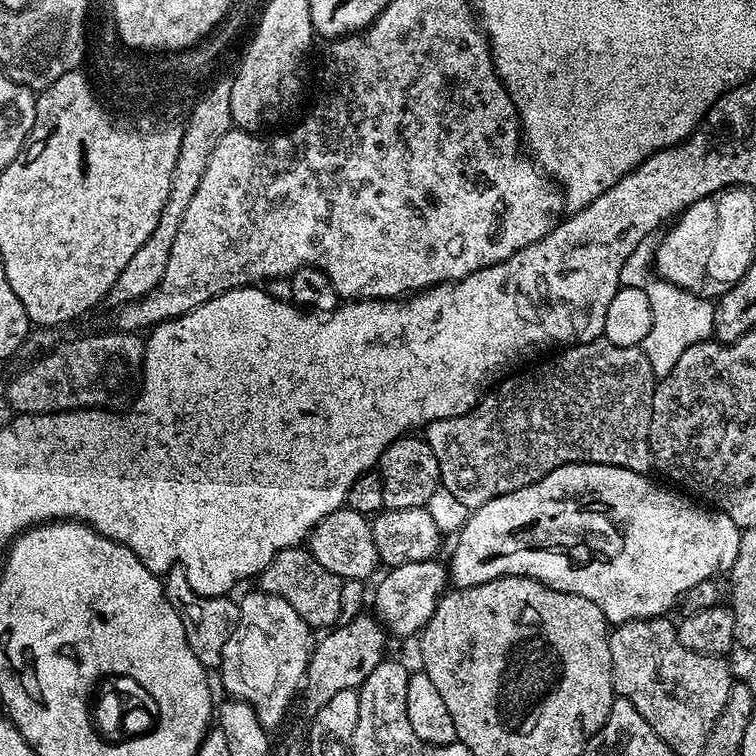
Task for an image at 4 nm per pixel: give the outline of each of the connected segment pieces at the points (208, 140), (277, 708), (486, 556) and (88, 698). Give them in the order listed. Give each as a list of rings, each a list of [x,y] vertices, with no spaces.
[[[225,79],[214,84],[195,97],[191,105],[192,113],[189,114],[188,121],[183,121],[182,146],[178,146],[178,162],[174,162],[174,174],[170,178],[172,189],[166,198],[166,206],[162,206],[162,214],[158,214],[158,226],[154,226],[150,238],[146,238],[146,242],[138,246],[134,258],[126,262],[126,270],[118,274],[118,282],[114,289],[117,301],[136,300],[154,290],[158,282],[162,282],[162,274],[166,274],[166,262],[170,262],[170,246],[174,246],[174,238],[178,238],[178,226],[182,226],[182,218],[186,218],[186,206],[190,206],[190,198],[194,198],[194,190],[198,190],[198,182],[202,182],[202,174],[206,174],[206,162],[210,162],[214,146],[222,142],[227,132],[233,131],[230,114],[231,83]]]
[[[254,590],[254,592],[246,593],[242,598],[239,597],[238,603],[240,605],[238,626],[234,626],[234,634],[230,634],[230,642],[226,642],[222,650],[222,662],[218,675],[231,699],[242,700],[250,705],[254,714],[258,716],[258,722],[262,722],[264,728],[275,730],[283,722],[292,695],[295,692],[297,695],[304,673],[308,670],[310,627],[299,617],[298,611],[294,610],[294,607],[290,606],[286,599],[280,597],[278,593]]]
[[[567,464],[558,466],[558,470],[546,474],[546,478],[530,486],[522,486],[522,490],[502,494],[498,498],[488,500],[482,506],[471,509],[468,521],[460,527],[458,547],[455,548],[452,558],[446,564],[451,583],[456,588],[469,588],[503,576],[529,576],[531,580],[537,580],[539,584],[545,584],[548,588],[559,592],[569,592],[578,594],[582,598],[590,598],[590,602],[594,602],[594,606],[602,610],[602,614],[612,626],[624,624],[627,620],[650,620],[663,617],[672,607],[676,608],[681,603],[681,597],[685,596],[692,587],[712,576],[719,577],[723,573],[721,572],[723,568],[724,571],[731,570],[734,566],[734,558],[738,558],[738,542],[742,530],[726,513],[717,512],[708,506],[699,508],[696,504],[688,504],[687,495],[671,487],[668,487],[669,489],[655,488],[647,480],[648,478],[645,473],[609,464]]]
[[[100,672],[100,678],[92,680],[88,692],[84,692],[84,720],[88,720],[88,732],[92,732],[104,748],[120,748],[120,744],[136,744],[136,740],[156,736],[164,712],[160,712],[160,700],[156,700],[144,684],[134,682],[134,678],[124,672]]]

